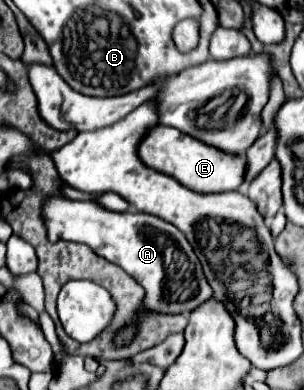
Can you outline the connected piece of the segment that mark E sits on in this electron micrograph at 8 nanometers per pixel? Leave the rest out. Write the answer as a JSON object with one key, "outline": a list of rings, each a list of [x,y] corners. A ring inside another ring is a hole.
{"outline":[[[163,124],[155,126],[145,136],[145,140],[139,146],[139,156],[147,166],[173,176],[183,186],[199,194],[219,194],[219,192],[239,190],[243,184],[243,176],[247,172],[245,156],[231,156],[231,152],[221,152],[219,148],[211,148],[209,144],[203,144],[193,136],[187,136],[177,128]]]}

